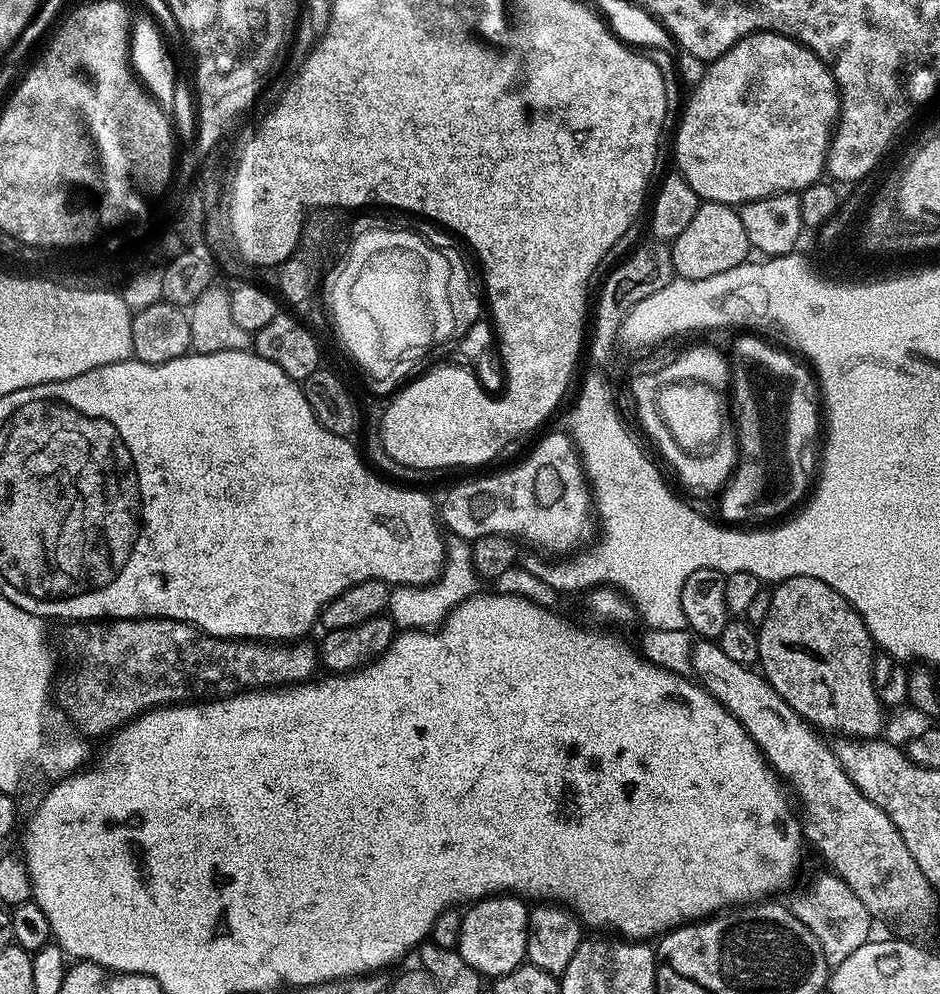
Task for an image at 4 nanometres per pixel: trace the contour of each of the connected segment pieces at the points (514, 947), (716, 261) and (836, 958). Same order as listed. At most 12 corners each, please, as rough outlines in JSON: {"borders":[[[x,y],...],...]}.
{"borders":[[[493,894],[462,915],[458,951],[484,978],[528,954],[529,905]],[[701,203],[670,244],[682,280],[749,259],[739,211]],[[833,872],[788,905],[828,966],[871,939],[874,917]]]}

